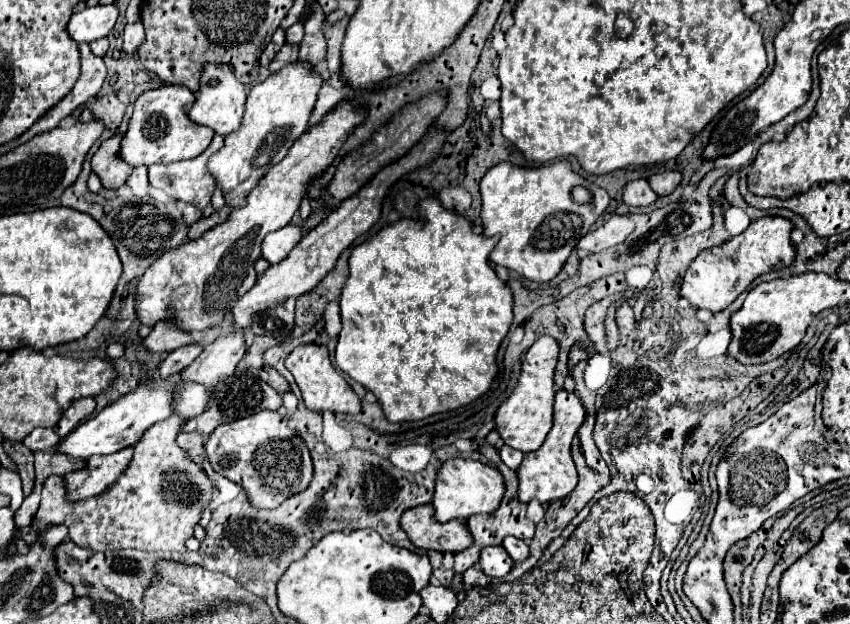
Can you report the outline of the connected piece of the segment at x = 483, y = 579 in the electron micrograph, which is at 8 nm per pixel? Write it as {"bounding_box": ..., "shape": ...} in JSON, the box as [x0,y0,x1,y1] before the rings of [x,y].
{"bounding_box":[463,564,489,588],"shape":[[[475,564],[473,568],[469,568],[465,574],[463,574],[463,582],[465,582],[465,586],[481,586],[481,588],[485,588],[485,586],[489,586],[489,576],[485,576],[485,572],[479,568],[479,564]]]}

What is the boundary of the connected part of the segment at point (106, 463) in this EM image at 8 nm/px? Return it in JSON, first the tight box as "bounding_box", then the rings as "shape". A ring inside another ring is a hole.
{"bounding_box":[63,448,133,502],"shape":[[[133,448],[131,452],[91,456],[83,470],[75,470],[63,476],[69,496],[67,500],[77,502],[105,492],[105,488],[109,488],[109,484],[113,484],[113,480],[117,480],[117,476],[127,468],[129,456],[133,456]]]}

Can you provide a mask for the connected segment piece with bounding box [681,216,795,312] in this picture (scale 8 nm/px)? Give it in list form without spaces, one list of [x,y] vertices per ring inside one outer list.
[[[765,216],[751,222],[751,226],[743,234],[729,238],[721,246],[703,250],[685,272],[681,296],[685,296],[695,308],[703,308],[709,312],[725,310],[743,290],[749,288],[755,278],[793,264],[795,246],[789,238],[791,230],[793,224],[787,218]]]

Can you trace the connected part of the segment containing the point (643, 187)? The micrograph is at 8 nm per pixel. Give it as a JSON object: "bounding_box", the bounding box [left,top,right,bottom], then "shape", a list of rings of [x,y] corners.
{"bounding_box":[623,180,659,206],"shape":[[[633,180],[623,190],[623,202],[627,206],[649,206],[657,198],[659,198],[657,192],[653,192],[647,180]]]}

